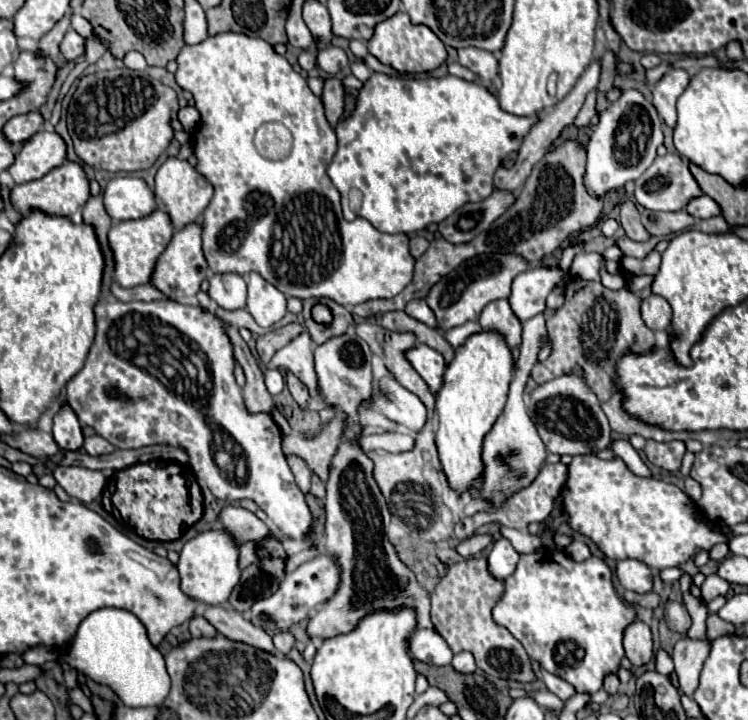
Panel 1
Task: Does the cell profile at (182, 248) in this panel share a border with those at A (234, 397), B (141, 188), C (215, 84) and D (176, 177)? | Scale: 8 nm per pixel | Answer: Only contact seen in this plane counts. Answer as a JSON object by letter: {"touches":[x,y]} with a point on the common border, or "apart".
{"A":{"touches":[177,300]},"B":"apart","C":{"touches":[202,247]},"D":{"touches":[187,224]}}

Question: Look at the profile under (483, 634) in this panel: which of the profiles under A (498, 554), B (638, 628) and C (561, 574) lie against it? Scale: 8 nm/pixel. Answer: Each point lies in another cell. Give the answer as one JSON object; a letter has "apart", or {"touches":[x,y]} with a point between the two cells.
{"A":{"touches":[489,571]},"B":"apart","C":{"touches":[506,628]}}

